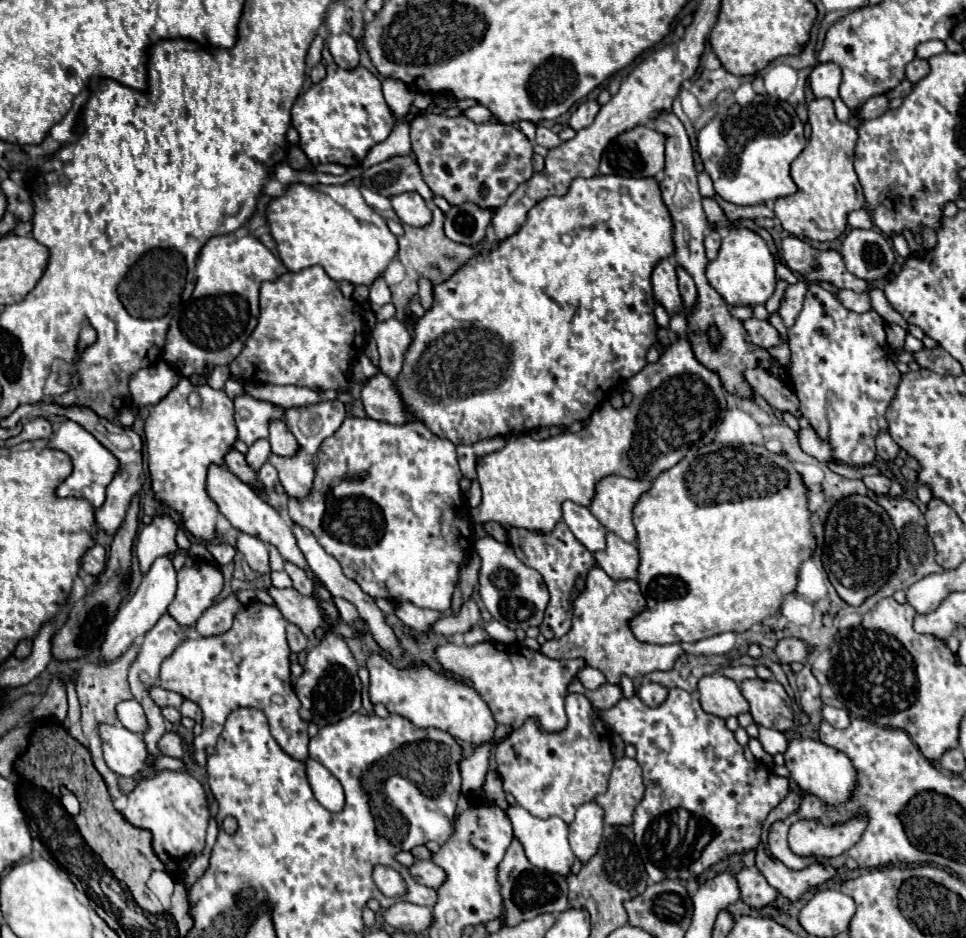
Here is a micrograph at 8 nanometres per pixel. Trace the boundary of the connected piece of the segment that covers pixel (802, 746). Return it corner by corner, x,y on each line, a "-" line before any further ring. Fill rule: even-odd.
794,739
794,741
790,741
790,745
784,753
784,759
786,759
786,767
792,775
792,779
796,781
796,785
800,787
800,791
816,795
818,801
824,805
832,807
832,805
846,803
858,785
856,769
852,765
852,761
844,753
840,753
820,741

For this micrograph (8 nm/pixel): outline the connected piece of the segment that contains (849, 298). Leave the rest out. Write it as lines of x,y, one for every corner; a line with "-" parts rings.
842,289
842,291
838,291
838,293
836,293
836,297
838,297
838,299
840,299
840,303
842,303
846,309
850,309
850,311
866,313
868,309
872,309
868,293
854,293
854,291

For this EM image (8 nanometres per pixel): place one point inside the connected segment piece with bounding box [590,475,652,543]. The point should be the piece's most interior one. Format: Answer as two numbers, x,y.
615,498

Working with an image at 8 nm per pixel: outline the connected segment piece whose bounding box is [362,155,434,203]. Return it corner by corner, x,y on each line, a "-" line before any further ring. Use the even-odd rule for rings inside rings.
414,155
394,157
366,169
362,173
362,187
376,191
384,197
394,197
404,191
418,191
428,203
432,203
432,197
434,197
420,175

